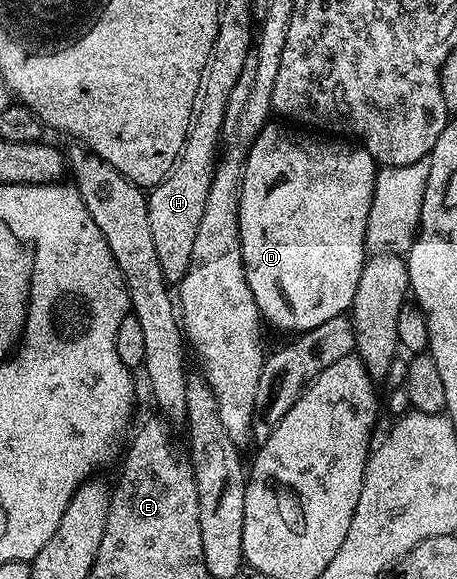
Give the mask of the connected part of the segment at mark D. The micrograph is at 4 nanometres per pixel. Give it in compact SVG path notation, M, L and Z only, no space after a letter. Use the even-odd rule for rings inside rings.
M266 124L245 154L239 198L241 253L247 286L251 286L251 294L255 294L262 321L281 332L300 334L319 326L319 322L327 322L327 318L344 316L352 309L355 286L359 286L367 259L367 214L371 214L379 165L371 153L356 142L310 134L281 124Z

